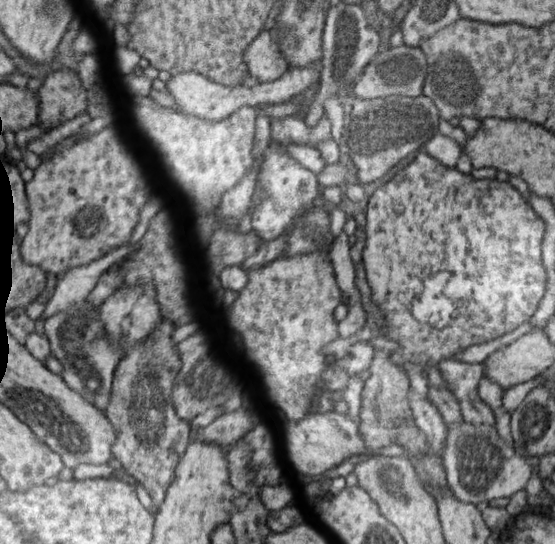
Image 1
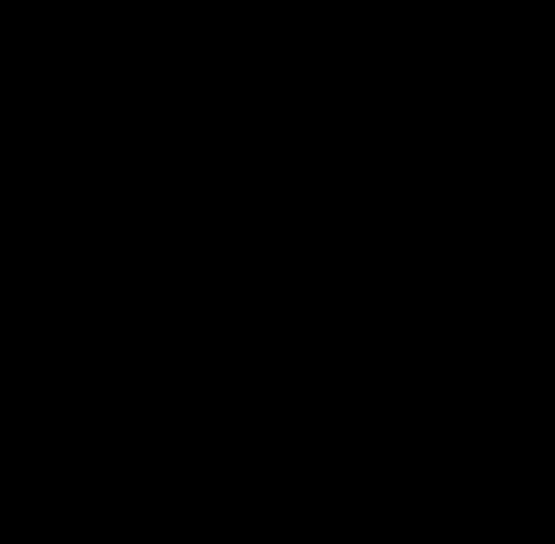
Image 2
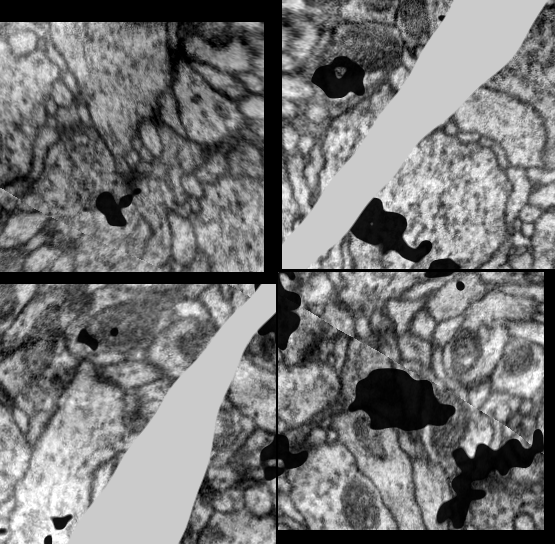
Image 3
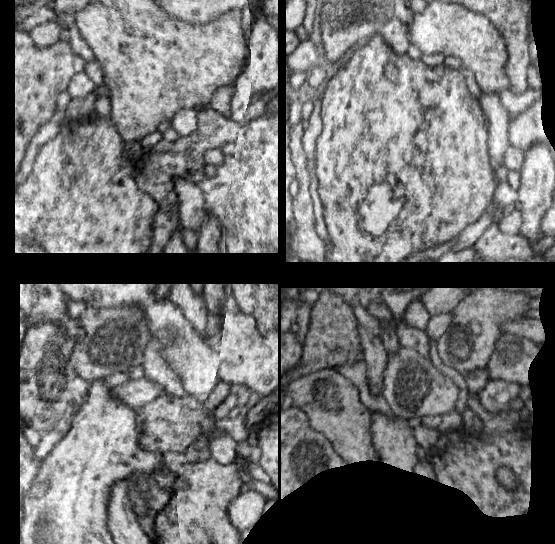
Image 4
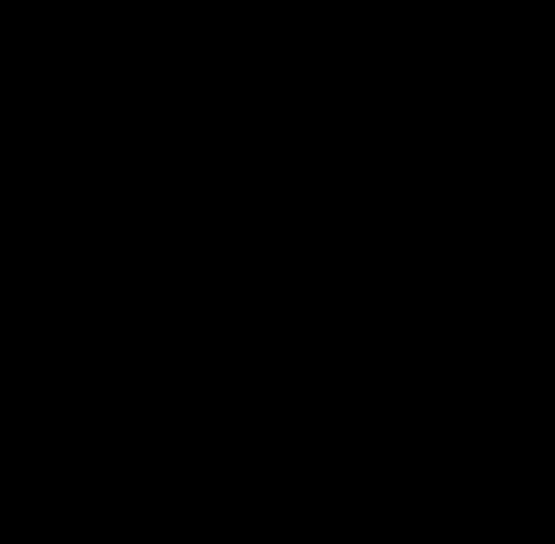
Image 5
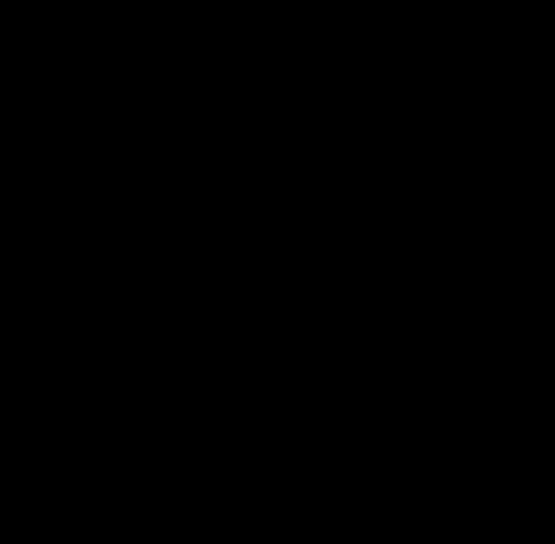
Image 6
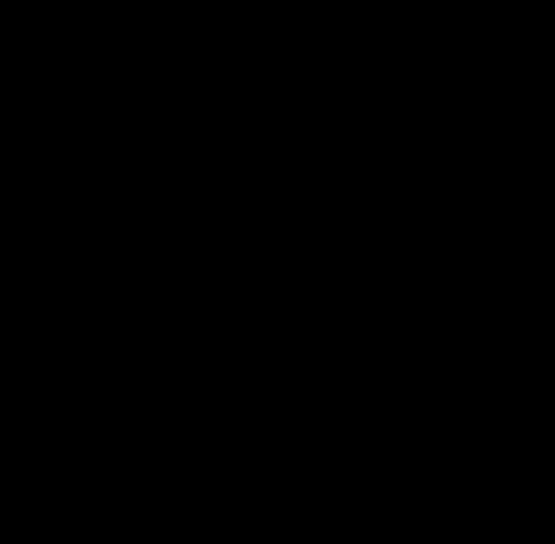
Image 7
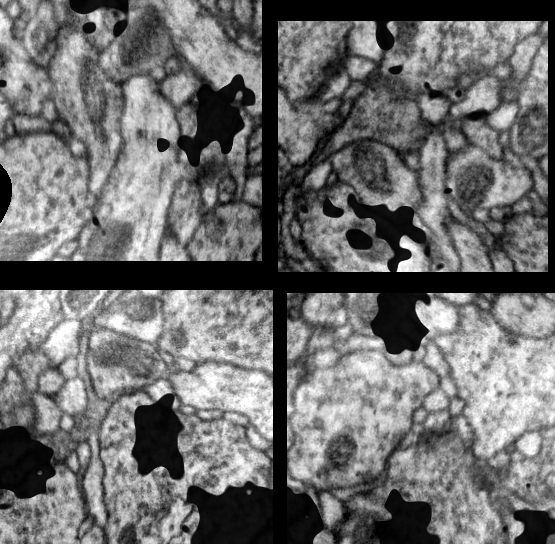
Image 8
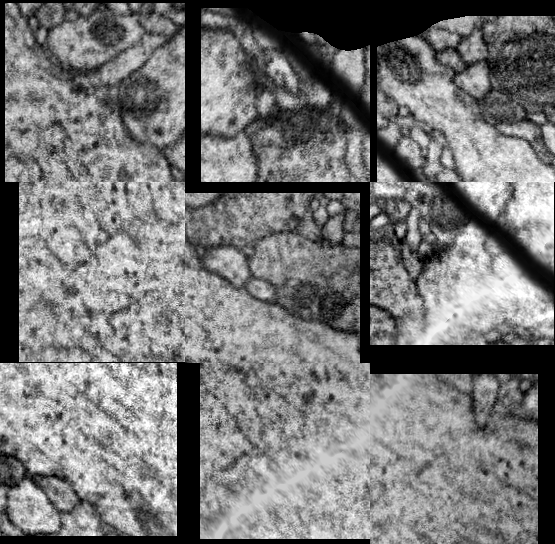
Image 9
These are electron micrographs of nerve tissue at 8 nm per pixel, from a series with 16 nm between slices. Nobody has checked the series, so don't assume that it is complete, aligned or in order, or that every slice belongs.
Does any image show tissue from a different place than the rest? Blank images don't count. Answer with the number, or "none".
9

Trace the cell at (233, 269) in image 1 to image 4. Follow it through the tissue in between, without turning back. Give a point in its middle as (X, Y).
(213, 157)

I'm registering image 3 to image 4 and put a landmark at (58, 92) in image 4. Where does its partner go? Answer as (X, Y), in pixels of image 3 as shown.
(44, 99)

